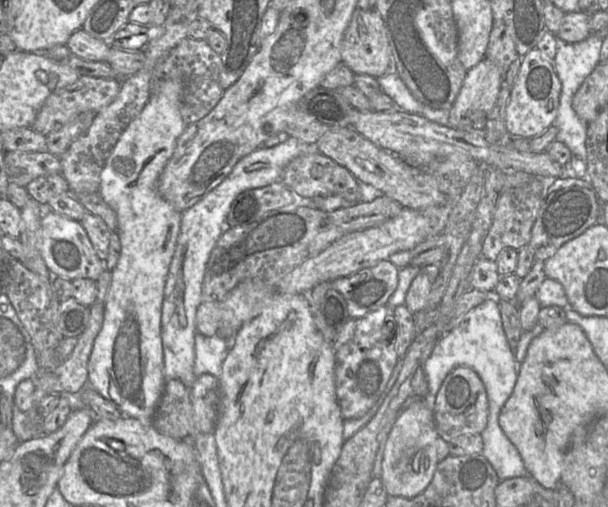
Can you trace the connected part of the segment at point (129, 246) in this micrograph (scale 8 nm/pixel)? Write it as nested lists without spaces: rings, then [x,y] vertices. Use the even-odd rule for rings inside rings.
[[[165,81],[157,93],[150,96],[145,107],[139,115],[137,115],[124,130],[118,142],[114,146],[111,154],[109,155],[105,166],[100,175],[100,189],[99,193],[103,200],[116,212],[117,214],[117,234],[120,239],[121,252],[118,262],[111,274],[111,284],[104,302],[104,320],[102,327],[96,336],[93,347],[88,359],[88,385],[95,389],[104,399],[115,403],[123,416],[136,418],[144,426],[151,426],[153,416],[159,400],[162,396],[166,378],[164,376],[164,362],[163,362],[163,347],[161,340],[161,310],[164,298],[164,287],[166,277],[169,270],[169,265],[172,260],[177,237],[180,232],[181,213],[178,212],[167,200],[165,200],[158,192],[159,177],[171,156],[174,153],[178,137],[183,133],[186,128],[180,113],[180,96],[182,86],[181,81]]]

